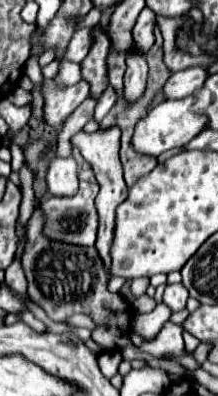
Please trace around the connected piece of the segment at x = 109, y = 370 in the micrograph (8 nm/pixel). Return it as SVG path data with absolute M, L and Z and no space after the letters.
M109 350L109 352L103 352L99 356L99 368L103 372L105 378L113 378L117 374L117 366L121 362L121 354L117 350Z

